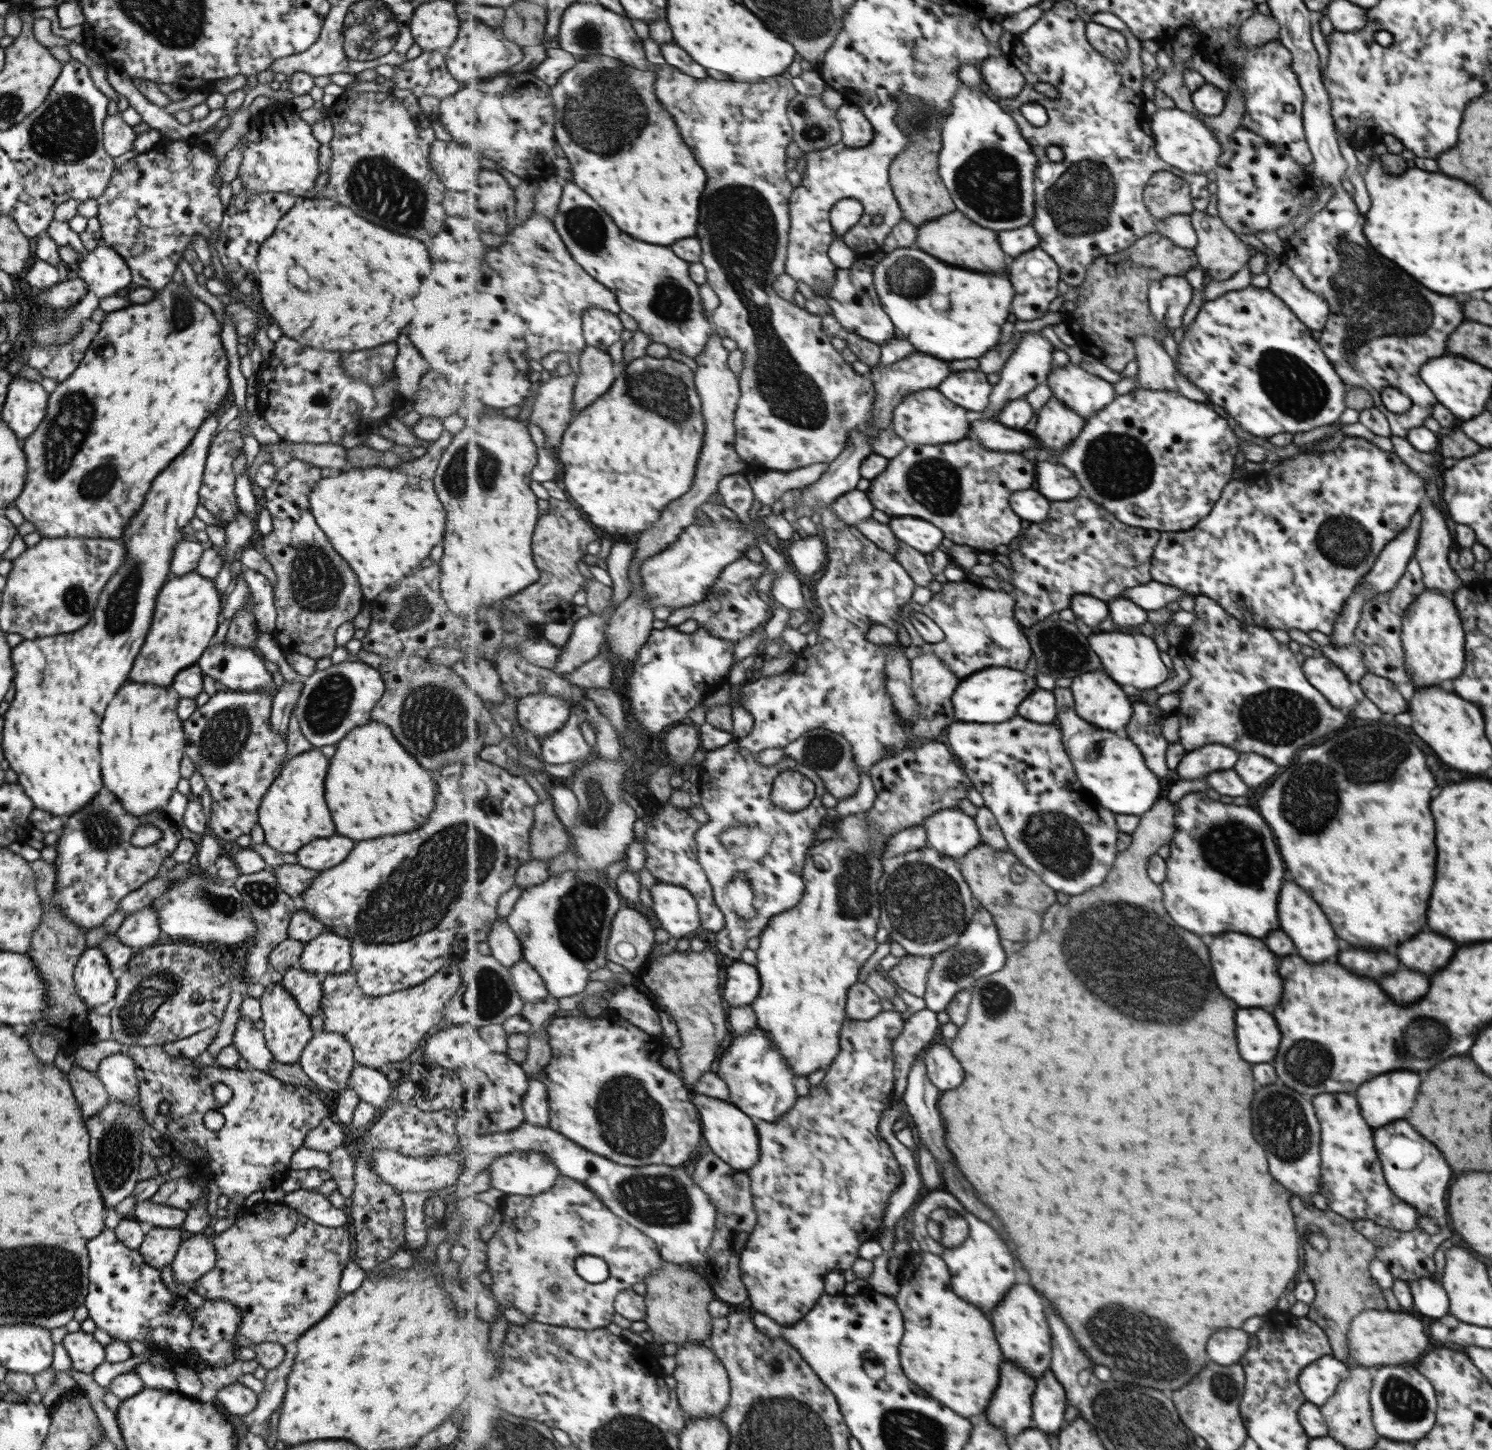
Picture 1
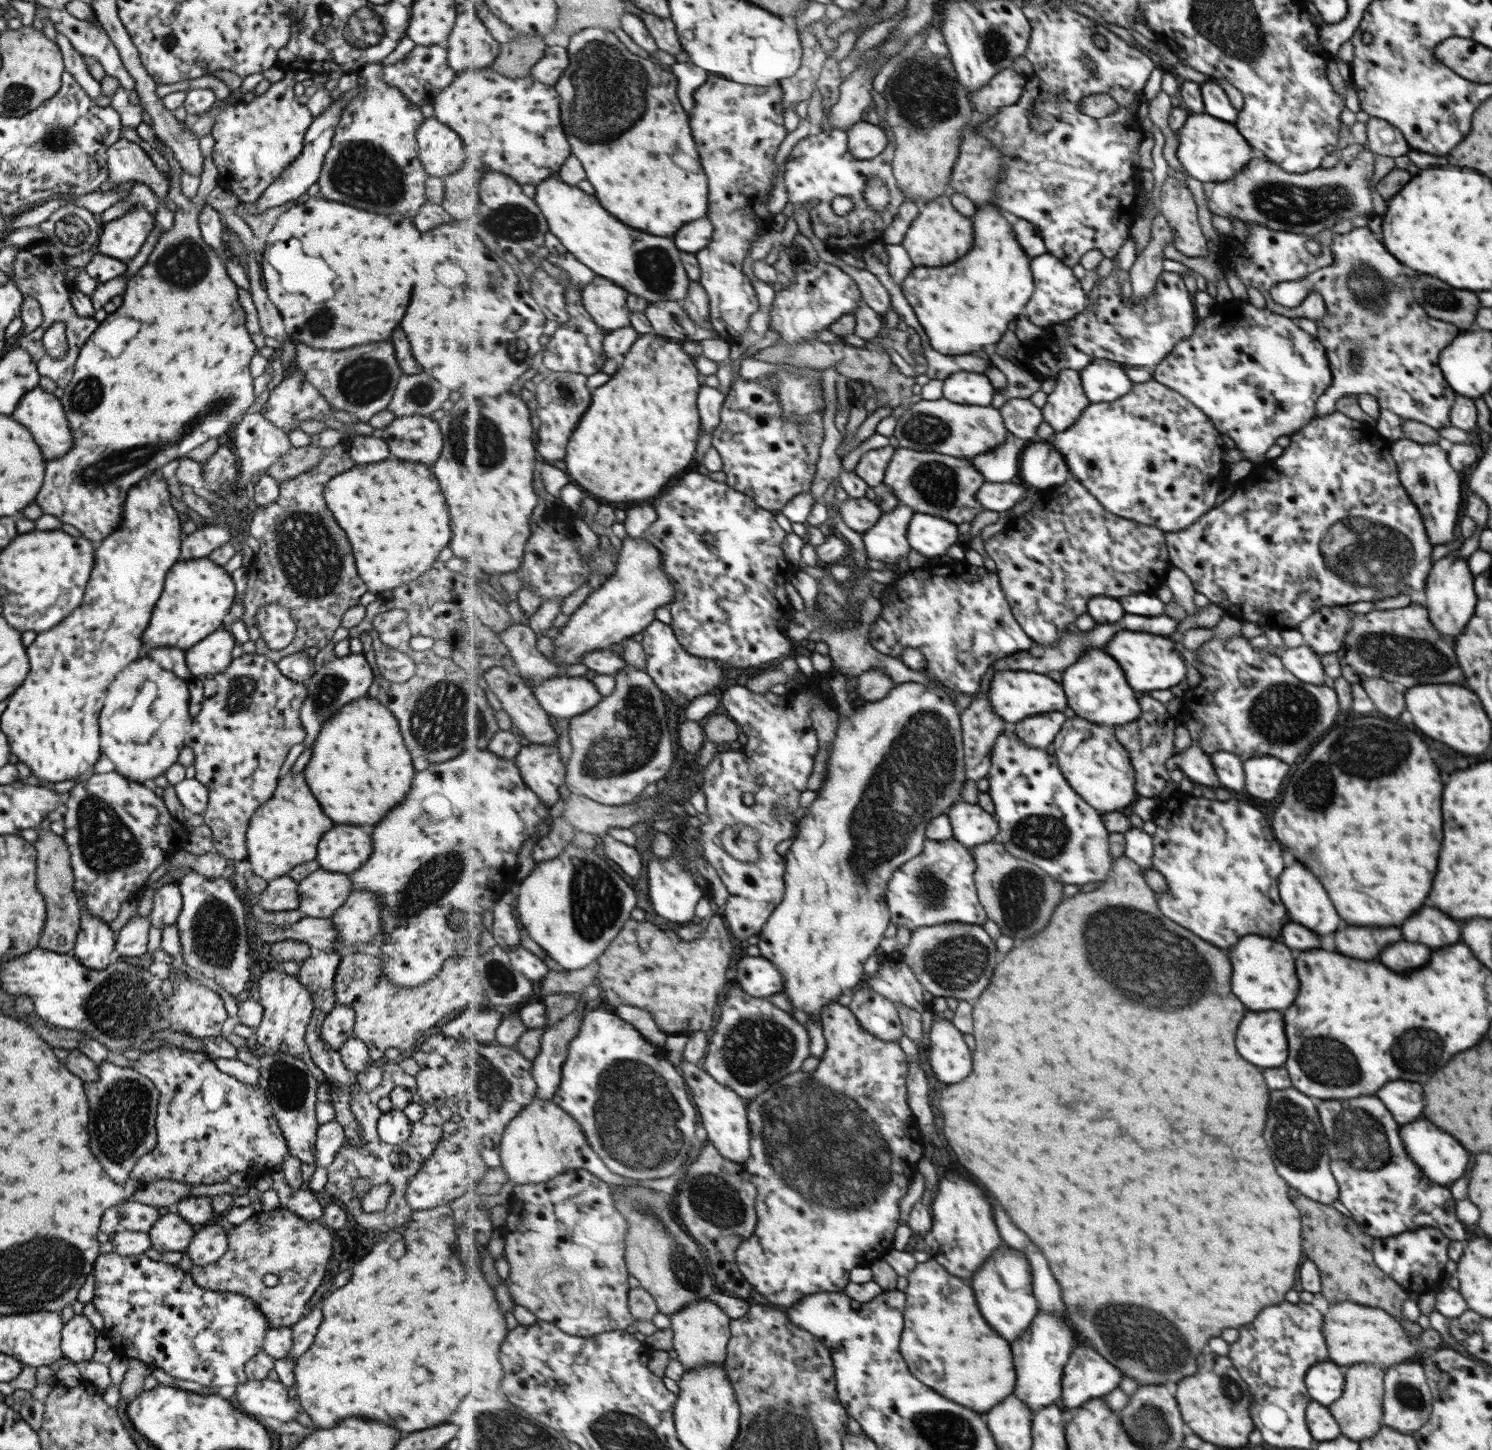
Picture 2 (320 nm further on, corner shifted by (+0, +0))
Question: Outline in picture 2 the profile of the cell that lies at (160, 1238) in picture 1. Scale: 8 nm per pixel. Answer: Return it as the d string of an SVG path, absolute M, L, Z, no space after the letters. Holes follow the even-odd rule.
M170 1211L159 1216L147 1231L150 1247L157 1252L184 1252L195 1228L177 1213Z

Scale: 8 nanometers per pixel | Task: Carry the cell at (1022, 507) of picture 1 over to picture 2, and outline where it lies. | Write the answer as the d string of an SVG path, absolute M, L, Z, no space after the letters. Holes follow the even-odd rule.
M1020 480L1011 483L986 482L978 494L986 510L1005 512L1027 497L1027 485Z

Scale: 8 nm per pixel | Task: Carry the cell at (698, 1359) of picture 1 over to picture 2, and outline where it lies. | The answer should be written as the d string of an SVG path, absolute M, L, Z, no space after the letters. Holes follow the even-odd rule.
M714 1299L695 1301L670 1317L674 1330L674 1348L685 1370L701 1369L703 1365L723 1365L728 1357L732 1337L732 1318Z

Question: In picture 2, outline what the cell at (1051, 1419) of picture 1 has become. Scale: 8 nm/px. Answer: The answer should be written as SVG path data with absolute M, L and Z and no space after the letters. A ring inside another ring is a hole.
M1081 1344L1072 1353L1070 1361L1067 1363L1065 1376L1063 1377L1063 1394L1059 1401L1063 1408L1079 1408L1087 1402L1105 1396L1113 1390L1119 1388L1123 1382L1125 1373L1114 1363L1109 1362L1100 1352L1093 1350L1089 1344Z

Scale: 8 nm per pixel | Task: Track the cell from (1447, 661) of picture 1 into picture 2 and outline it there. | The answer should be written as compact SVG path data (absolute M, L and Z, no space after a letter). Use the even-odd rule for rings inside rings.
M1447 553L1433 563L1429 576L1426 578L1425 603L1422 606L1429 612L1429 619L1435 630L1442 634L1447 643L1453 644L1455 638L1462 634L1467 626L1473 606L1475 606L1475 594L1473 594L1473 575L1469 570L1467 561L1455 558L1455 555Z

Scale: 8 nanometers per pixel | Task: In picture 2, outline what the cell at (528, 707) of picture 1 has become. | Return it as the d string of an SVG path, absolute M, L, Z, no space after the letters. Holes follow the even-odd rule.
M590 674L584 678L561 676L537 681L534 693L541 706L557 720L584 715L604 697Z

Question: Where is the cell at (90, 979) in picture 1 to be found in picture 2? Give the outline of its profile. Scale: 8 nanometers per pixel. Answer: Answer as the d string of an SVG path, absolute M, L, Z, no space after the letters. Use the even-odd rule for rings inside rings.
M83 911L71 954L87 970L105 970L114 941L115 932L109 929L108 923Z

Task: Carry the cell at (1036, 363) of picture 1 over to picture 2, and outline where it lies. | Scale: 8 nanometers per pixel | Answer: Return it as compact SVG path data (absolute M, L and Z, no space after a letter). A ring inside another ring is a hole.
M1012 432L1008 434L1003 448L987 454L980 454L971 461L983 476L991 483L1011 483L1019 480L1021 475L1021 454L1025 449L1024 439Z

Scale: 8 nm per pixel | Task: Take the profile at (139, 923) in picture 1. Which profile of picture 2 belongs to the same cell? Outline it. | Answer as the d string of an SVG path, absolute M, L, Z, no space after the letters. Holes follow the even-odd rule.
M177 882L166 883L158 888L151 900L152 909L147 916L151 928L160 930L163 925L172 925L182 905L182 896Z

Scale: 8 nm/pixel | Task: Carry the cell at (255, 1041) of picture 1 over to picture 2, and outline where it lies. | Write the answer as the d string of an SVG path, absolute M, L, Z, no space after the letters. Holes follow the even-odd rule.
M190 871L176 882L182 896L182 905L175 919L181 948L179 961L200 972L205 980L213 980L227 994L239 995L245 990L251 972L245 912L241 900L235 895L234 885L229 879L205 878Z

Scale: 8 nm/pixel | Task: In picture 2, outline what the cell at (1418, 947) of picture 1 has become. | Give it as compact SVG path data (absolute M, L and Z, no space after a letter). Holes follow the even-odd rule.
M1423 908L1415 918L1407 918L1401 926L1407 942L1419 942L1429 948L1441 948L1459 940L1457 924L1435 908Z

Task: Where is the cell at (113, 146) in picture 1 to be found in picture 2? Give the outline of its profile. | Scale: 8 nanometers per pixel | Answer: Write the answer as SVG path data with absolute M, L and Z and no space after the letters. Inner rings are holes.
M120 138L108 146L106 169L108 182L134 180L148 186L158 200L154 222L158 222L163 231L171 228L174 213L165 207L168 179L155 168L147 153L139 145Z

